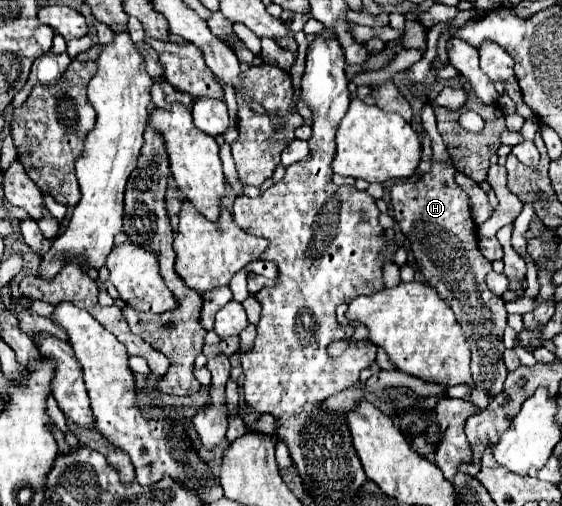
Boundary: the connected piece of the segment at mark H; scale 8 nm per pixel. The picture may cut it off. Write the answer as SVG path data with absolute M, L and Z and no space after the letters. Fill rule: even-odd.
M428 102L422 106L422 126L428 130L428 136L432 140L432 168L428 174L424 174L420 180L408 180L408 182L396 182L390 190L392 206L394 206L394 220L398 222L404 236L410 240L410 248L414 252L416 264L420 272L426 276L426 282L436 288L438 296L448 302L452 312L456 314L462 330L468 336L468 346L472 350L472 378L474 384L484 388L474 390L474 386L452 386L448 388L448 396L464 398L476 404L480 410L484 410L490 402L490 398L496 398L506 380L506 366L502 362L504 342L502 334L506 328L506 308L502 298L490 294L486 286L486 274L492 272L492 262L482 256L478 250L478 236L476 236L476 224L470 214L468 196L456 186L454 182L454 166L446 164L446 144L442 136L436 130L436 118L434 110Z

